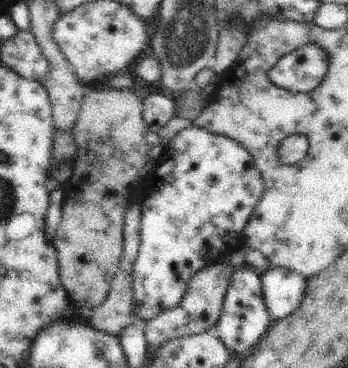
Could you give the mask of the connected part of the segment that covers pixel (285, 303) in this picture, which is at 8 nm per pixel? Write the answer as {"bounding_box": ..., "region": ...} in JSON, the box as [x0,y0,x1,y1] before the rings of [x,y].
{"bounding_box":[260,267,307,321],"region":[[[269,267],[260,272],[262,295],[273,321],[285,318],[303,302],[307,278],[287,267]]]}

